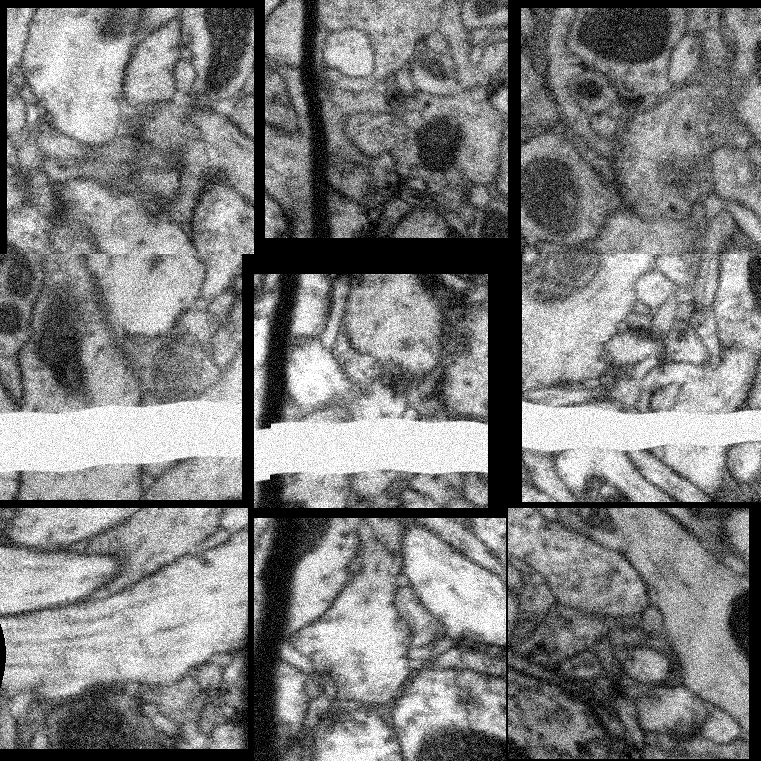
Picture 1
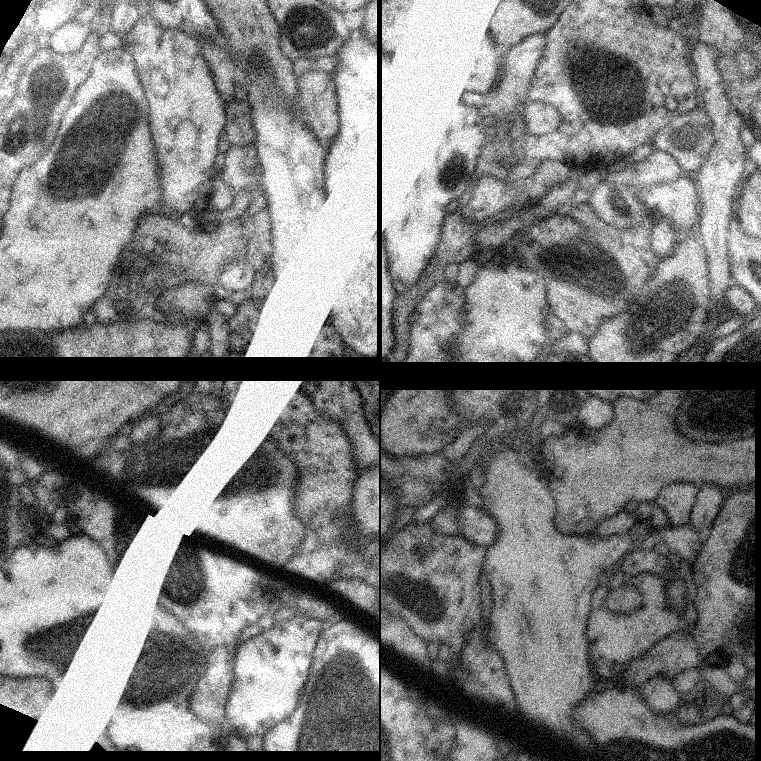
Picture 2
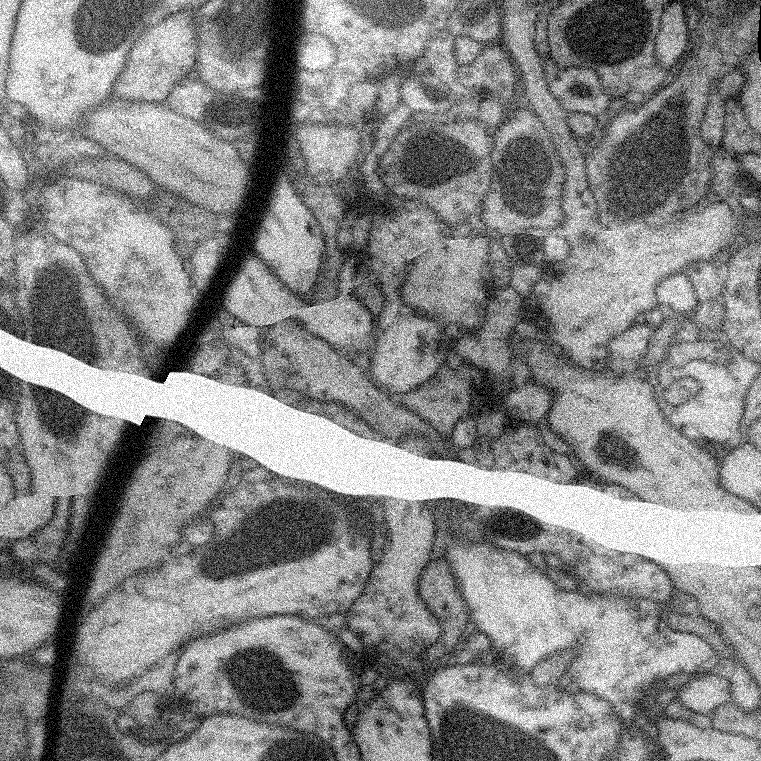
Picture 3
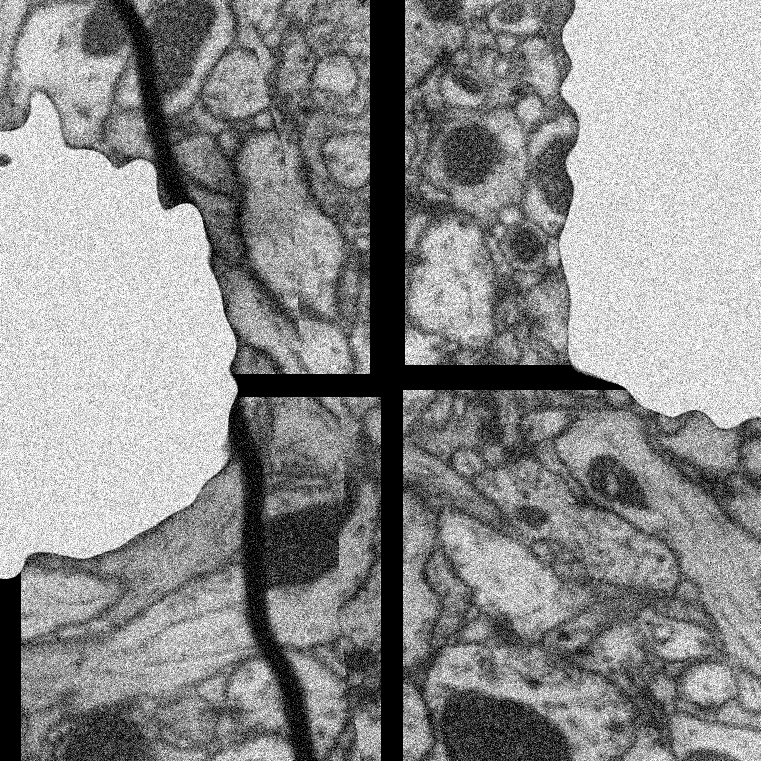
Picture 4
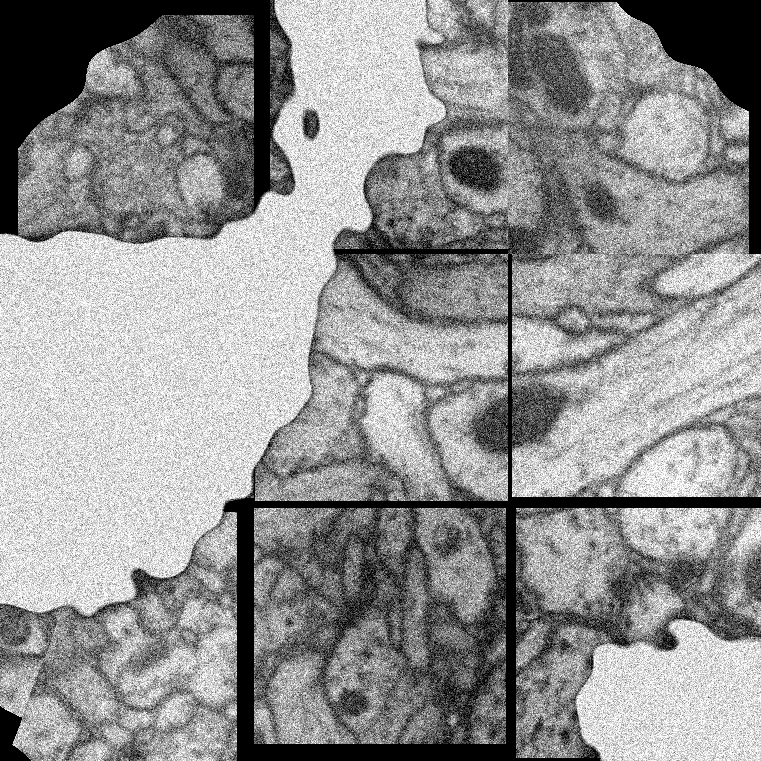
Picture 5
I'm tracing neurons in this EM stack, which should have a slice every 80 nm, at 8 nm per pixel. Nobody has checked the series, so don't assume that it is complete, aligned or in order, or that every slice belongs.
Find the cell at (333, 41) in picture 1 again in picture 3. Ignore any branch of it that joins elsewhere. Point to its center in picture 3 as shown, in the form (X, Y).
(314, 52)

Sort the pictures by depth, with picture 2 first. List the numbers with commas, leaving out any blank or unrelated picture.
2, 3, 4, 1, 5

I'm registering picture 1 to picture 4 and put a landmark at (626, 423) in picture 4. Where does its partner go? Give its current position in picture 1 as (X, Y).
(617, 404)

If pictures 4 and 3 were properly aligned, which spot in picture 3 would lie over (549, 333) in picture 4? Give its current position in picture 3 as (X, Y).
(545, 326)

